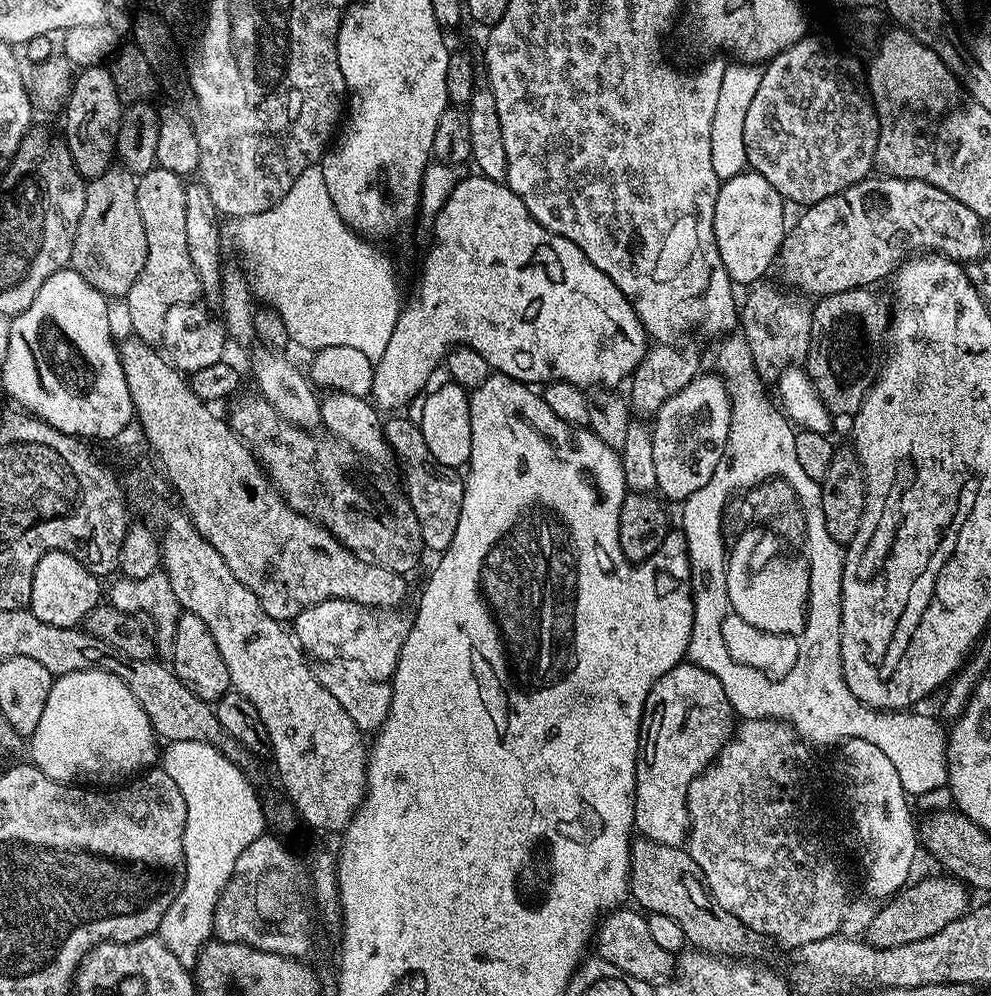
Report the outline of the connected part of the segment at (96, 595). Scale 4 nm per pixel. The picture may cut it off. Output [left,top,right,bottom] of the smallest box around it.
[28,552,102,628]

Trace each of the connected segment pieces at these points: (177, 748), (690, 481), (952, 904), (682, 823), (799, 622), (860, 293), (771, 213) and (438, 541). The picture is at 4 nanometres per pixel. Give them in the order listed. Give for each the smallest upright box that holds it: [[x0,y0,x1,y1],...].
[[158,741,266,970],[651,374,732,502],[866,874,970,948],[634,662,738,847],[727,526,809,638],[806,286,890,418],[714,170,786,286],[383,414,464,554]]

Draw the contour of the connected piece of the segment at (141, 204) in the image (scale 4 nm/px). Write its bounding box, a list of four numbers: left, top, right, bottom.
[128,166,202,346]

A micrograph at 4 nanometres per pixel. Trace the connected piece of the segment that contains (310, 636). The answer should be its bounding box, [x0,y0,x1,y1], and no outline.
[292,599,412,684]

